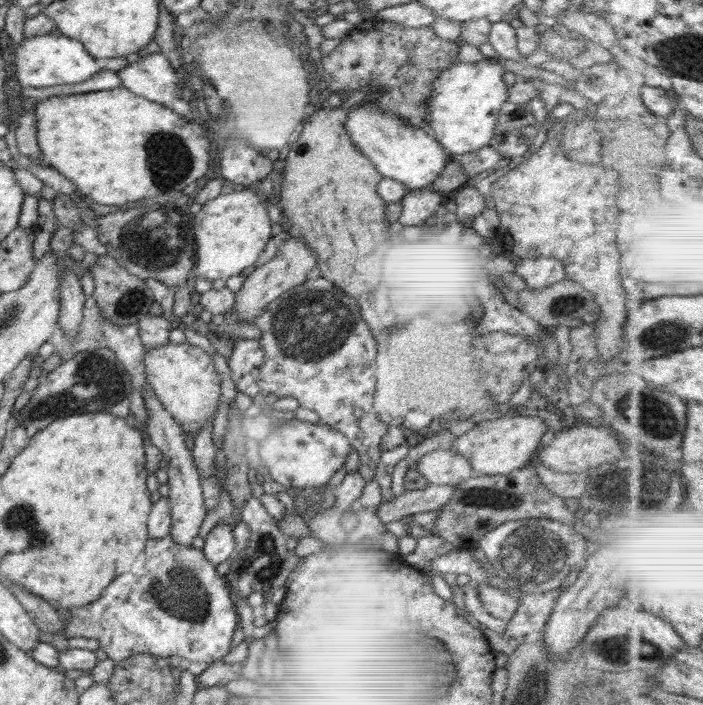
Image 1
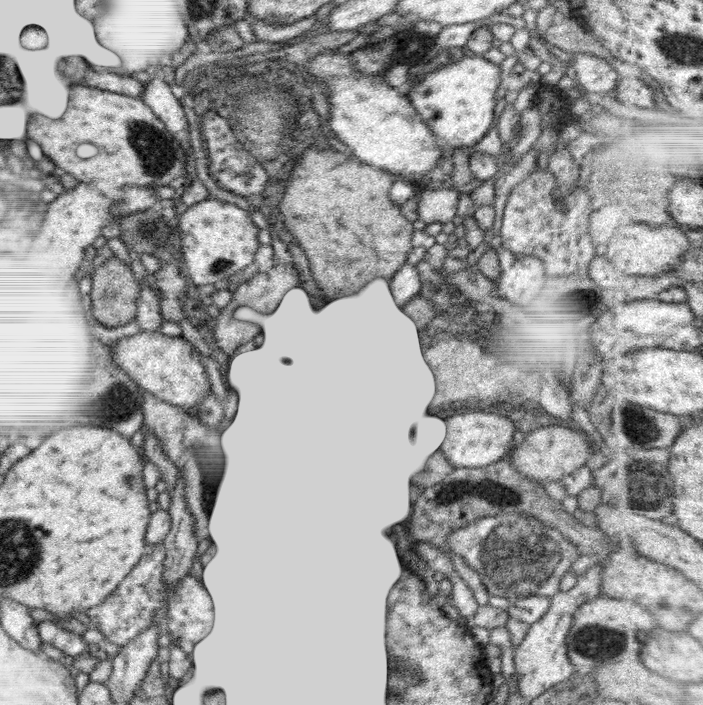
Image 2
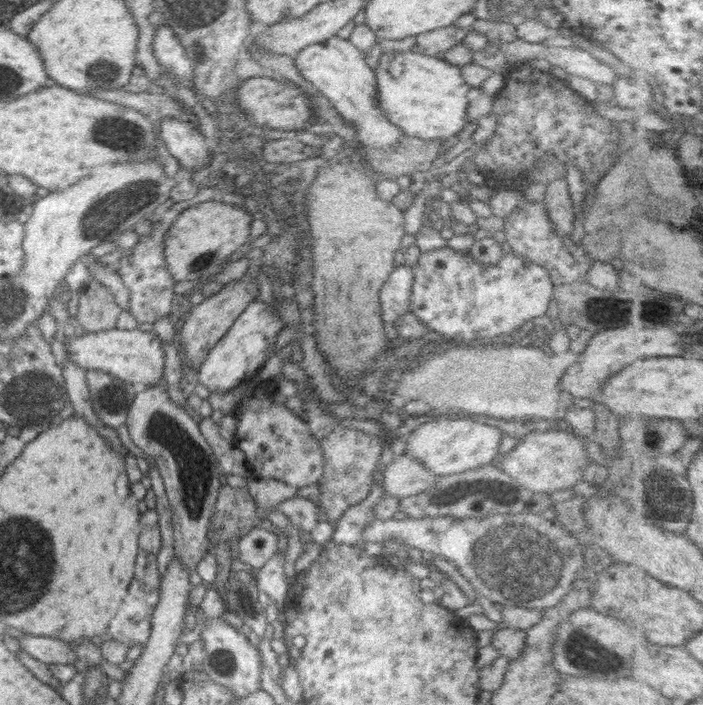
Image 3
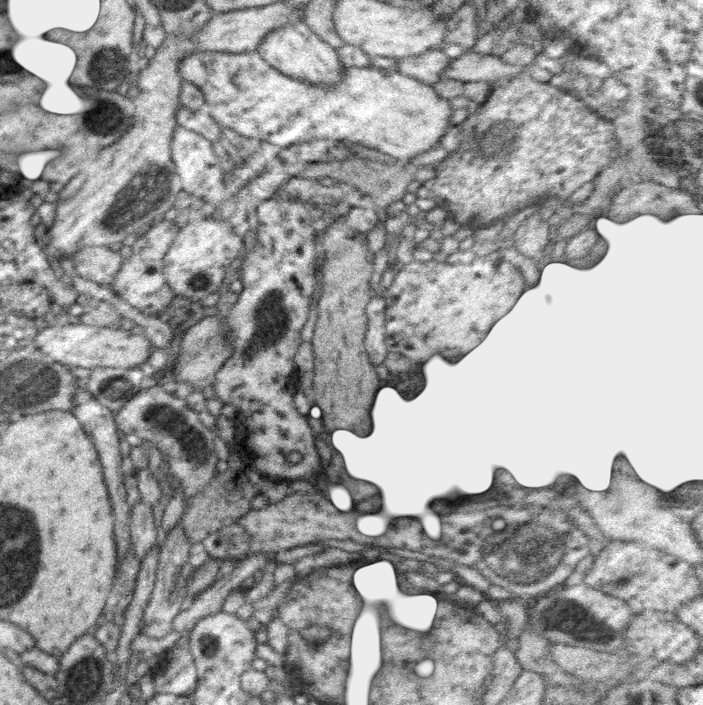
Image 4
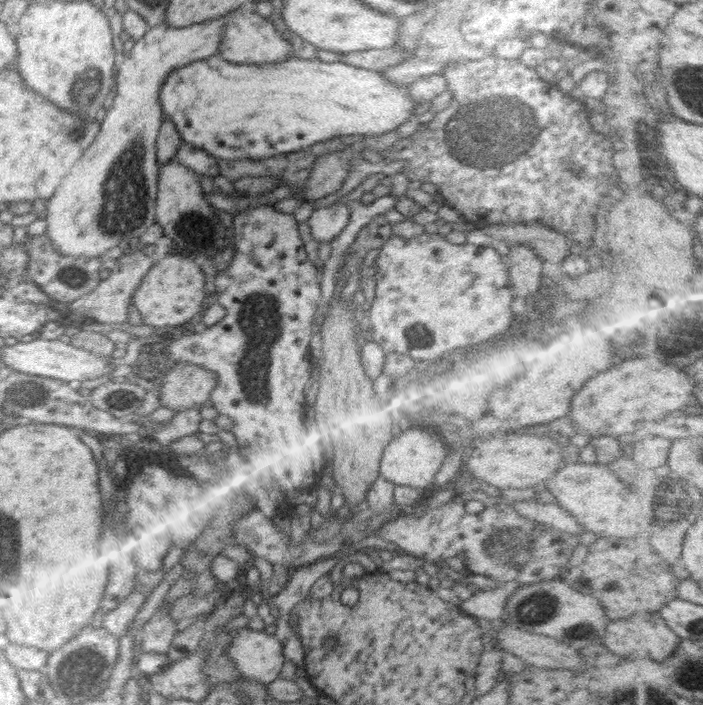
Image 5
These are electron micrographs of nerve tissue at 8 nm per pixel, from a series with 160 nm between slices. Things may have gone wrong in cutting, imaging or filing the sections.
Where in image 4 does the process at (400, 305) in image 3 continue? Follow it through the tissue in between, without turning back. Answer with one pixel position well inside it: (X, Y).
(376, 334)

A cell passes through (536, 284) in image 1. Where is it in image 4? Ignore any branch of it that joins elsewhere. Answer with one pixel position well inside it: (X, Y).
(433, 312)

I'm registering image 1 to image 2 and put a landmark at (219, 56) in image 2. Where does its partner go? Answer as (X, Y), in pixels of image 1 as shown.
(226, 41)

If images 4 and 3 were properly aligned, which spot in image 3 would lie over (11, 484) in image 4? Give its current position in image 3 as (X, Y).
(27, 505)

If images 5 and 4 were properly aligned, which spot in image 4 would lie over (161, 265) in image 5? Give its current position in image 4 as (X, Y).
(180, 241)

